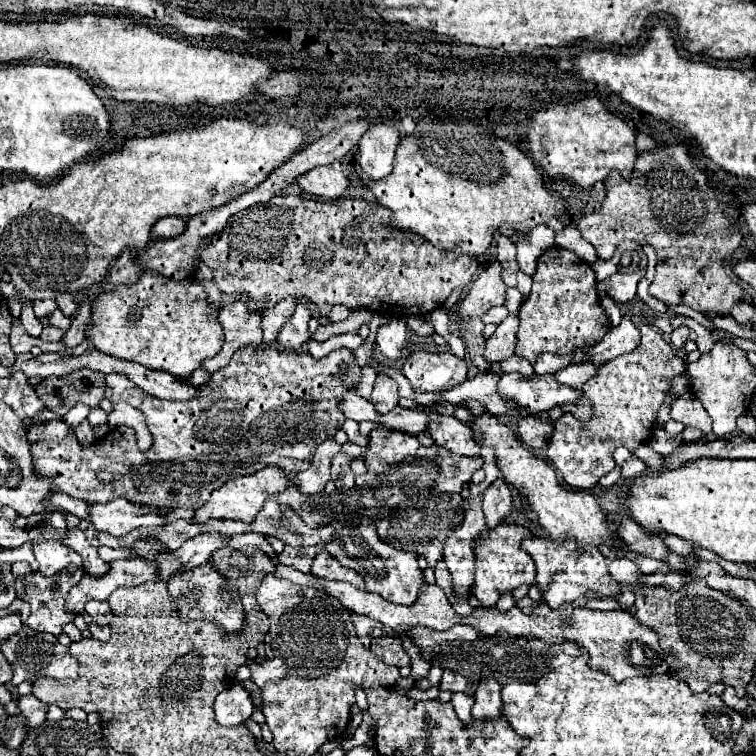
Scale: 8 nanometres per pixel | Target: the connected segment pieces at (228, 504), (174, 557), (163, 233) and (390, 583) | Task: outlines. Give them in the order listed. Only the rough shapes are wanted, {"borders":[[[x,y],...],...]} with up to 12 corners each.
{"borders":[[[268,465],[230,479],[196,509],[194,523],[252,523],[266,497],[290,485]],[[196,535],[170,557],[162,557],[166,573],[178,565],[204,565],[224,545],[224,535]],[[164,217],[151,234],[157,240],[174,238],[184,231],[181,217]],[[280,505],[302,547],[322,545],[364,575],[368,591],[412,605],[416,553],[386,545],[376,525],[310,527]]]}

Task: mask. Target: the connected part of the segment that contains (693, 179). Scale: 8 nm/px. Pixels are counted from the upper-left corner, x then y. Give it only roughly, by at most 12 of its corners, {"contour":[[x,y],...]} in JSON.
{"contour":[[686,147],[612,173],[578,221],[602,259],[652,245],[652,297],[730,313],[742,237]]}

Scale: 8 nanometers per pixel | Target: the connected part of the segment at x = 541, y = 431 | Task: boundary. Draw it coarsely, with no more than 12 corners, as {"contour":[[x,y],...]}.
{"contour":[[534,415],[518,421],[518,435],[530,449],[544,447],[554,425]]}

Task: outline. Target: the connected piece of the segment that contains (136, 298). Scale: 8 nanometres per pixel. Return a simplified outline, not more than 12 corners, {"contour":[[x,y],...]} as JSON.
{"contour":[[144,271],[102,293],[100,353],[188,379],[224,329],[200,285]]}

